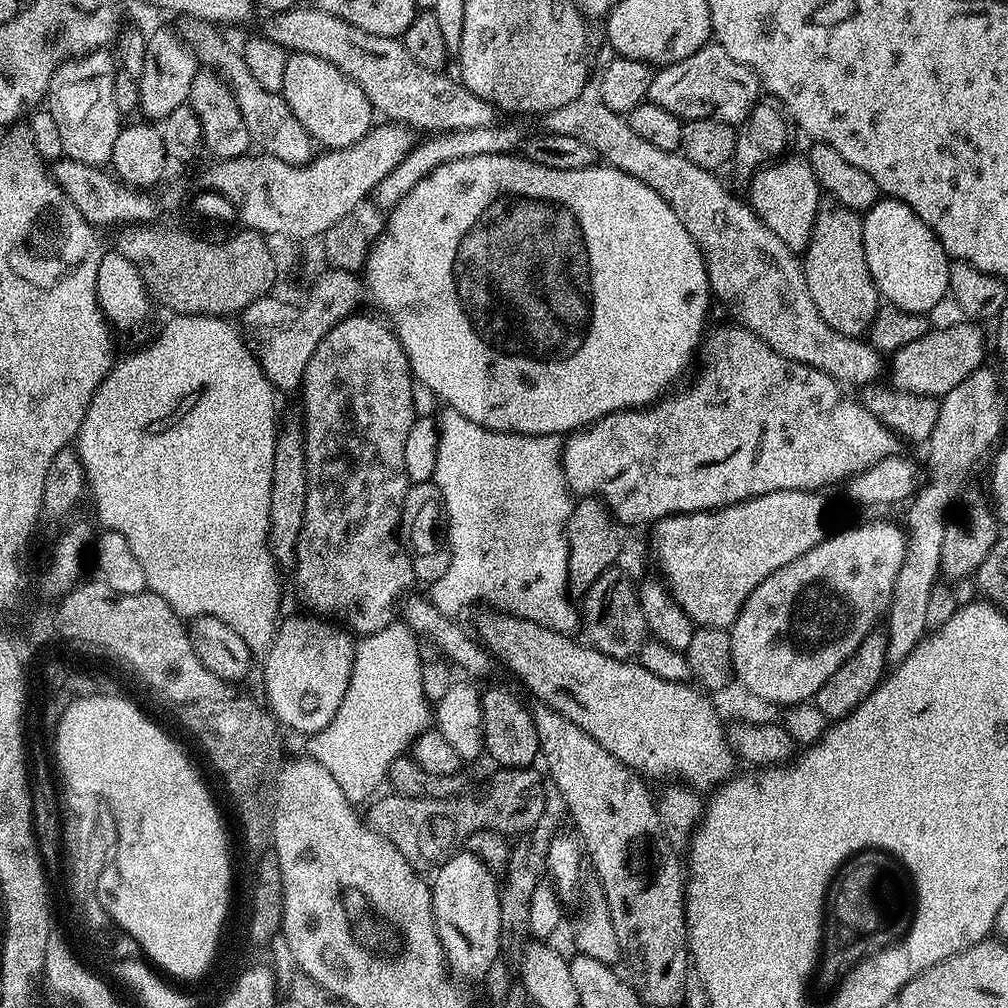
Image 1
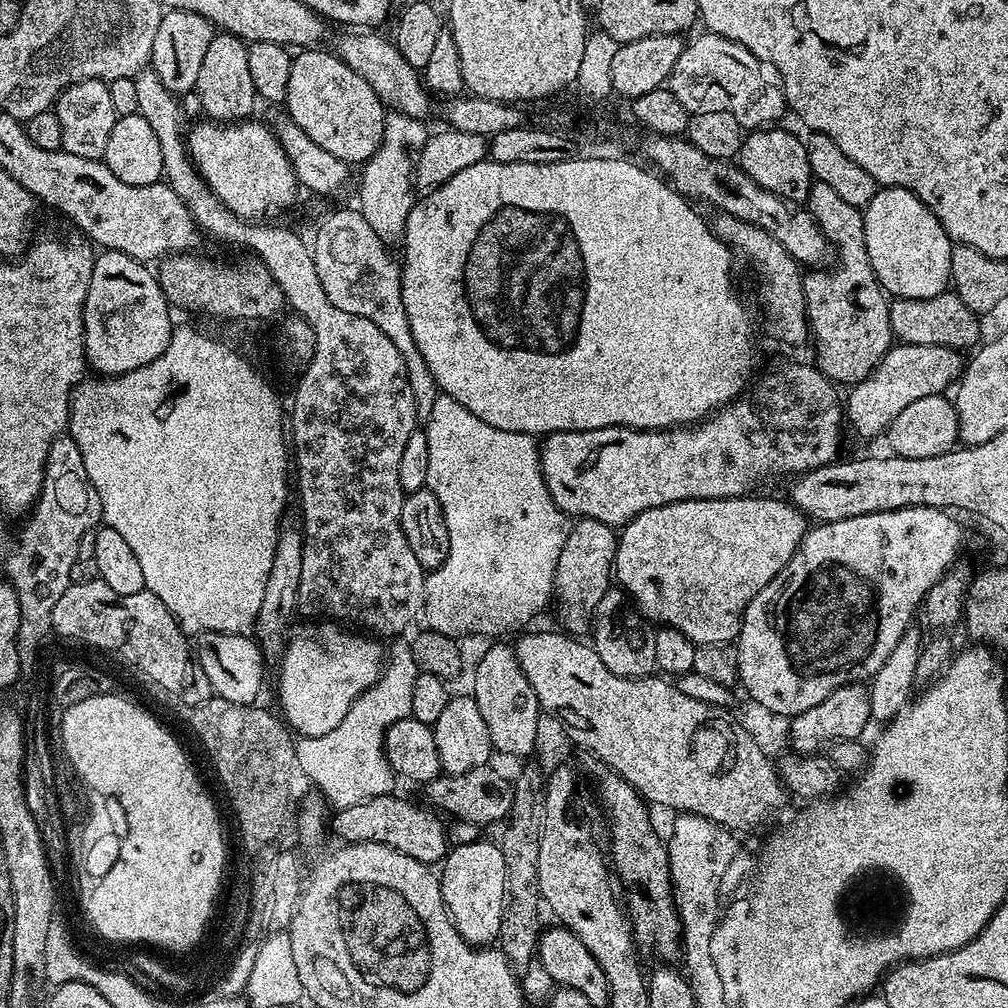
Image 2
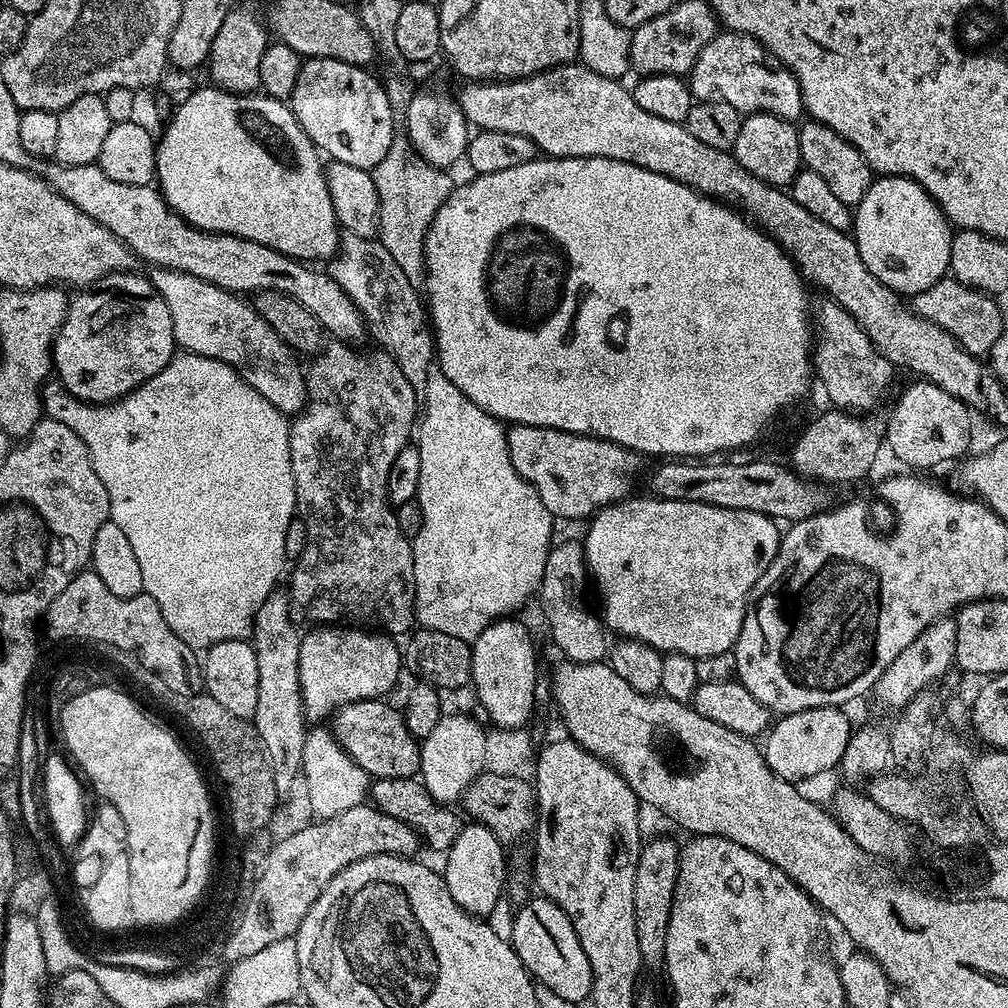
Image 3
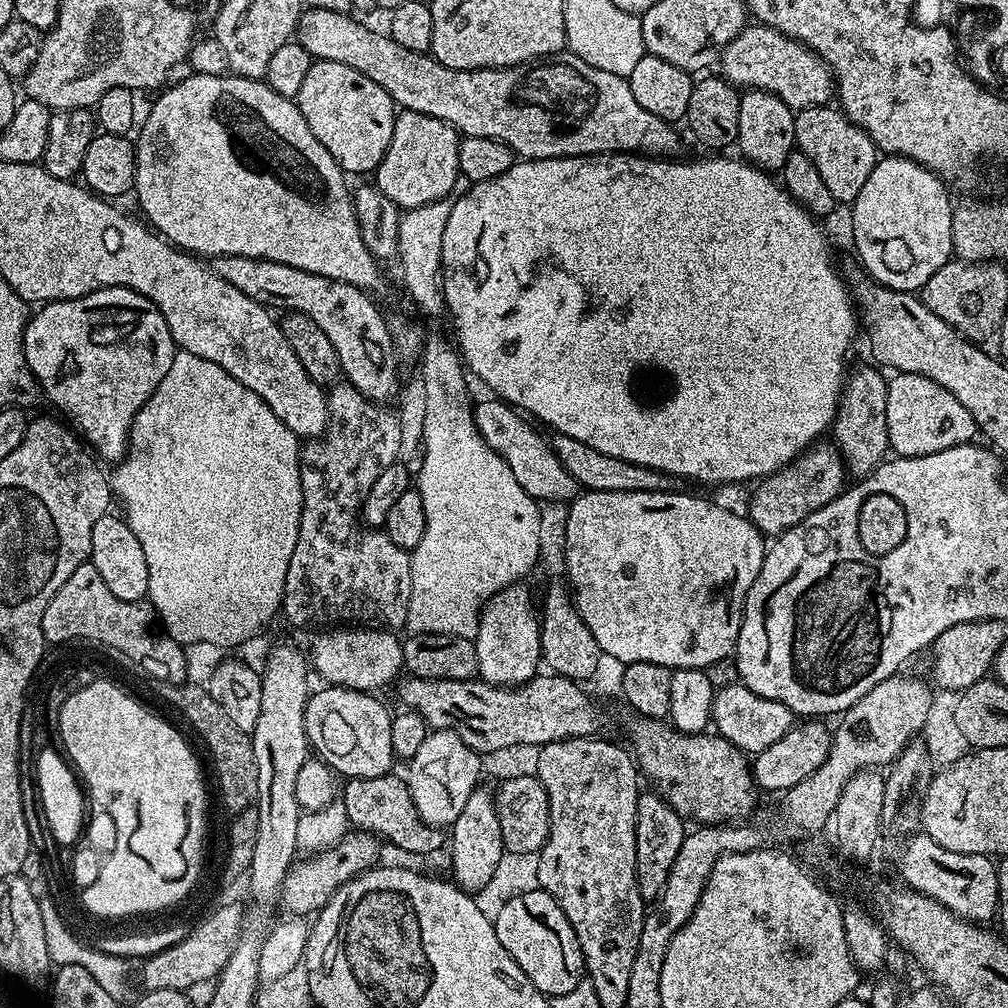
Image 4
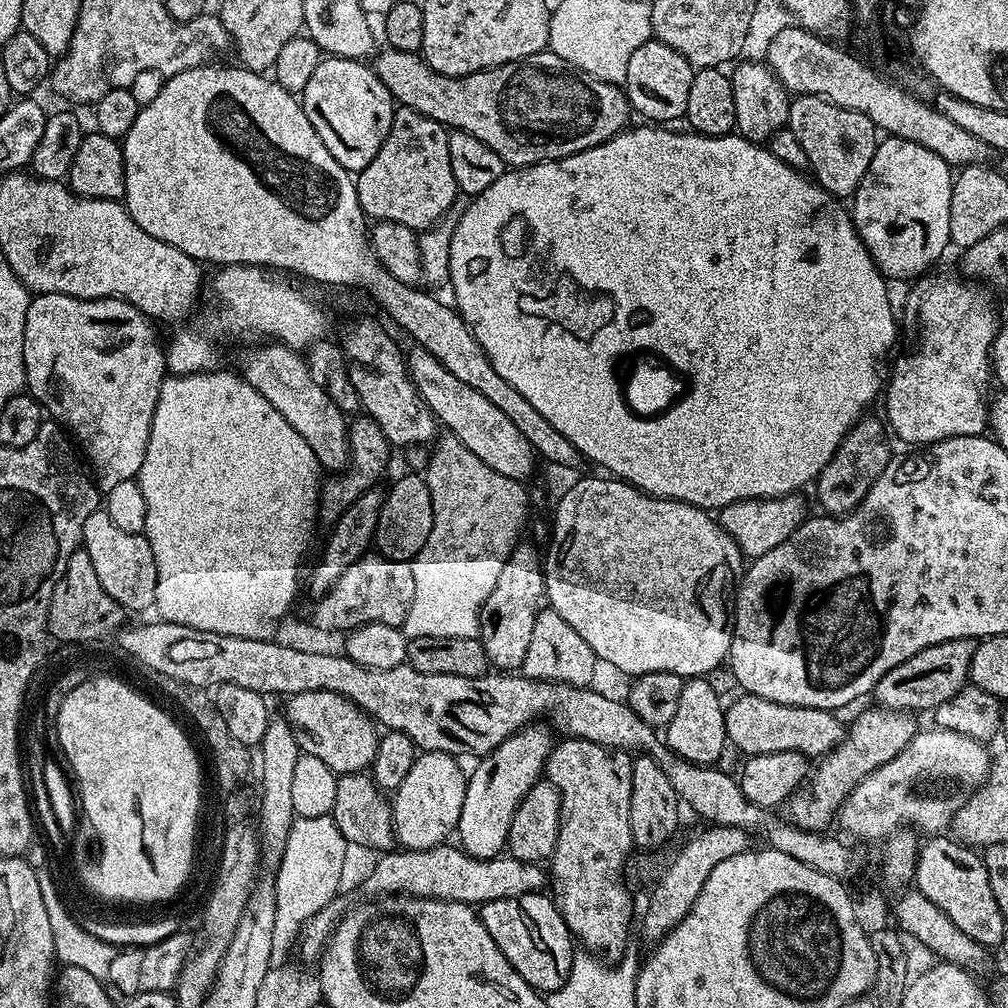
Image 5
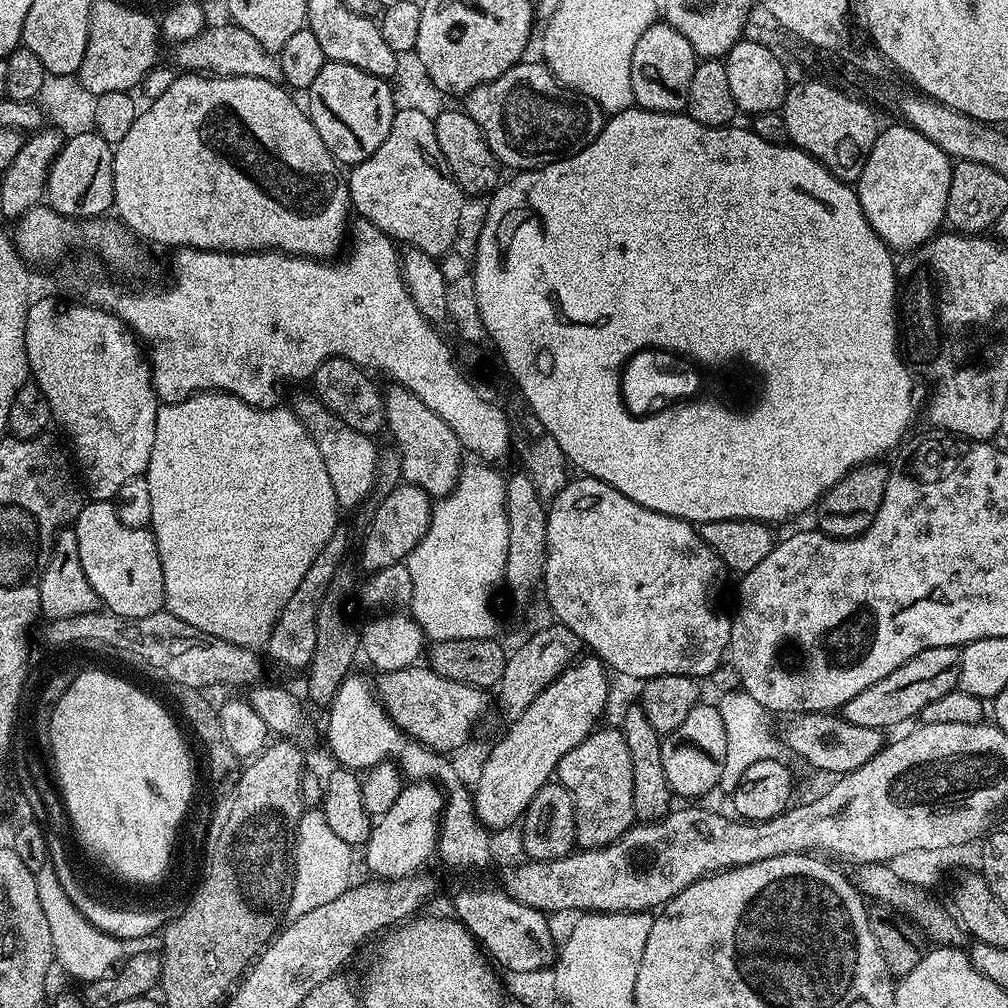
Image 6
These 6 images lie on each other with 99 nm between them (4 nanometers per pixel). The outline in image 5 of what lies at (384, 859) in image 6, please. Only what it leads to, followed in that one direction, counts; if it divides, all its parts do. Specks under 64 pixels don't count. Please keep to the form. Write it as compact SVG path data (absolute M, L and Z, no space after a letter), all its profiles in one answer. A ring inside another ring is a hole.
M425 752L417 755L414 766L410 766L410 774L398 786L392 801L392 828L396 831L396 842L401 849L426 850L445 843L455 833L458 818L462 814L462 798L466 798L468 777L465 769L460 769L460 764L455 755L450 752Z

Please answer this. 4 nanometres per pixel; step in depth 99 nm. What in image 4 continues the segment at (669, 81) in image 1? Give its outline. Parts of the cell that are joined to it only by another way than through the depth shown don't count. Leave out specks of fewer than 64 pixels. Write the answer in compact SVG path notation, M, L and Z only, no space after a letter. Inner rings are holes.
M748 24L743 31L732 39L721 53L721 73L728 82L738 88L756 88L772 92L793 111L812 108L815 105L827 105L834 94L834 77L828 65L816 52L810 51L799 40L792 40L780 31L764 25Z

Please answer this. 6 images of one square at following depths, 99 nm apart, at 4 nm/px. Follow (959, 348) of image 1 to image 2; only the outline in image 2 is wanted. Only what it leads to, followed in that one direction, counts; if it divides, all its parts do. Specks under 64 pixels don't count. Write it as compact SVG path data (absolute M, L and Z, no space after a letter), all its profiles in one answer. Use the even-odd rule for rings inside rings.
M893 343L887 354L874 366L865 380L851 385L846 392L846 424L853 428L862 439L887 433L892 424L918 398L930 398L947 393L959 381L964 371L965 357L955 348L946 346L914 346Z

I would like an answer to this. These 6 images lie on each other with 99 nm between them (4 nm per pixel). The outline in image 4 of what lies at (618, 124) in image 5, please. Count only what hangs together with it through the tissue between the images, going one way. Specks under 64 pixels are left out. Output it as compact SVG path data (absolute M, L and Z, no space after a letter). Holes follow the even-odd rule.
M308 8L300 13L298 43L316 60L342 62L346 66L354 66L354 70L358 70L358 74L366 74L366 78L370 78L370 82L378 82L378 86L382 86L382 90L386 90L386 94L390 94L393 104L401 109L414 110L418 114L430 114L430 118L438 118L442 122L446 122L450 127L455 128L461 137L473 136L474 138L494 138L495 140L500 140L512 153L525 160L549 160L559 156L598 156L613 152L627 152L649 158L672 158L677 155L676 151L680 148L680 136L672 129L675 127L669 121L658 118L658 114L650 114L650 110L643 108L634 98L634 93L631 92L625 77L618 74L610 74L610 70L598 70L594 66L590 66L590 62L582 62L582 58L578 58L570 51L557 52L554 56L545 56L535 62L515 64L505 68L454 70L450 66L442 66L442 62L438 62L427 52L415 52L414 50L406 50L406 46L398 46L398 42L394 42L391 36L383 31L380 32L367 28L362 21L355 20L352 14L348 12Z

